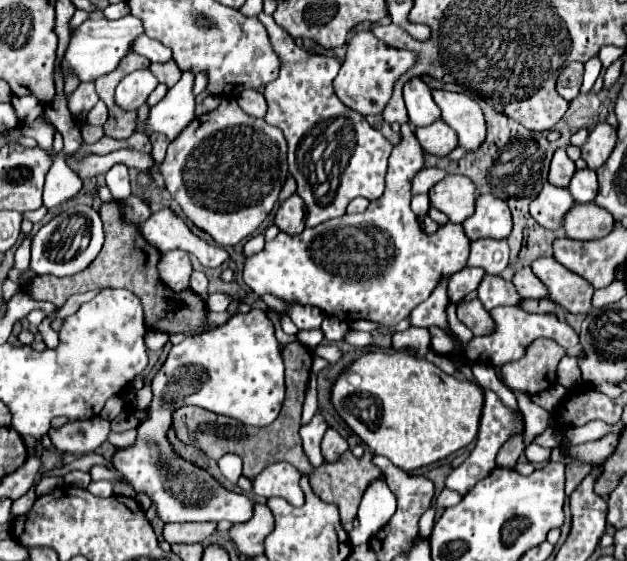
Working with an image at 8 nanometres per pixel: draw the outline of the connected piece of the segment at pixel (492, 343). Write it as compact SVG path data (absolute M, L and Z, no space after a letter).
M498 306L490 314L496 320L494 334L484 336L484 338L472 338L472 342L464 344L462 354L460 354L460 358L464 362L470 362L470 364L474 364L474 362L488 362L490 364L492 362L494 368L498 368L504 362L522 358L526 346L536 338L552 338L564 348L572 348L578 344L576 330L564 318L558 318L556 314L528 314L528 312L520 310L518 306Z

